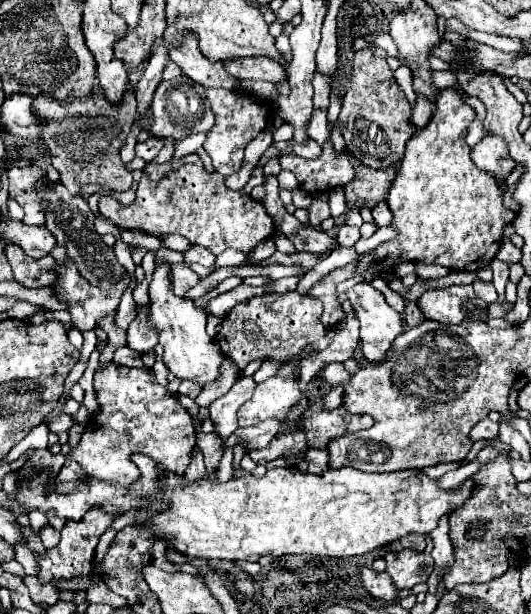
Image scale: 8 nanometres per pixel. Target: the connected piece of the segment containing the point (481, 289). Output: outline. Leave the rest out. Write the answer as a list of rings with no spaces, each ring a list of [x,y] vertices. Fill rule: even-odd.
[[[475,281],[475,283],[471,283],[473,287],[475,287],[475,293],[483,299],[483,301],[487,301],[487,303],[495,303],[497,301],[497,291],[495,291],[495,287],[493,287],[493,283],[485,283],[485,281]]]

